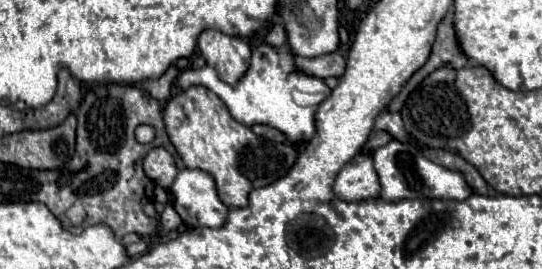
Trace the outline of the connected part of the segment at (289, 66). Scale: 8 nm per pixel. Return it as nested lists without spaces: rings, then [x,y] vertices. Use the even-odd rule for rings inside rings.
[[[262,42],[258,48],[254,48],[248,74],[234,86],[222,82],[218,78],[218,72],[210,66],[204,66],[198,70],[190,68],[190,70],[180,72],[176,78],[176,86],[180,90],[188,90],[192,86],[204,86],[204,88],[212,90],[224,102],[224,106],[230,110],[230,114],[236,122],[242,122],[244,126],[266,124],[266,126],[278,128],[280,132],[284,132],[288,136],[288,140],[292,144],[308,142],[316,132],[316,124],[314,124],[316,108],[314,106],[308,106],[308,108],[296,106],[292,100],[292,90],[294,88],[298,88],[298,90],[314,88],[312,92],[328,92],[328,86],[322,78],[306,74],[296,66],[294,52],[288,44],[276,48],[276,46],[270,46],[266,42]]]

